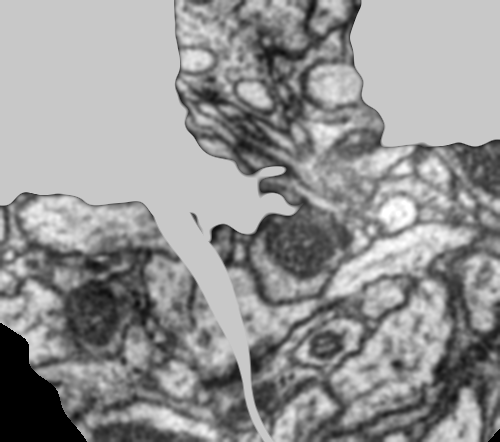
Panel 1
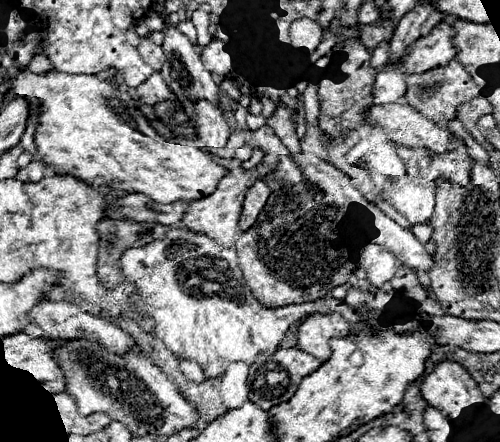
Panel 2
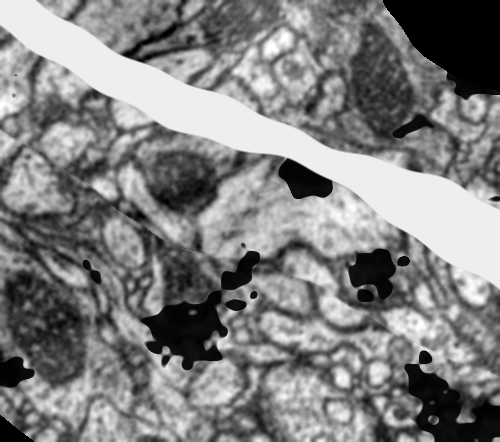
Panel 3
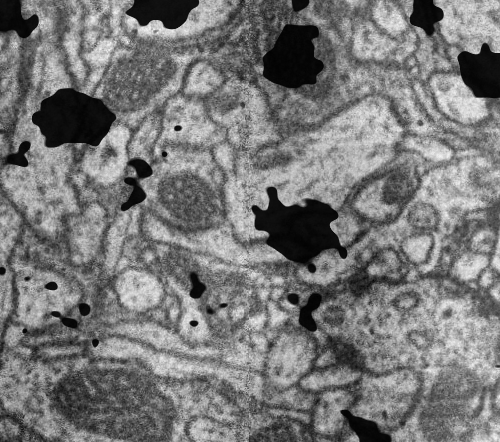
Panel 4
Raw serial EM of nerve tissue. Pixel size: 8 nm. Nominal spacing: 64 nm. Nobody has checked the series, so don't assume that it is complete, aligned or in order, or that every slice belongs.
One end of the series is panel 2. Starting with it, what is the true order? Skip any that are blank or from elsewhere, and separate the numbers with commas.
2, 1, 4, 3

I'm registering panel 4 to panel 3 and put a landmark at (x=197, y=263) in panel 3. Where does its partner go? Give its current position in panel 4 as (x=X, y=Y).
(x=204, y=263)

